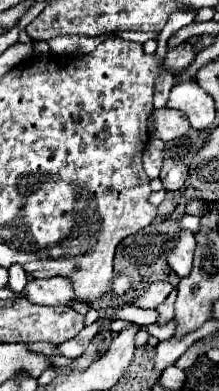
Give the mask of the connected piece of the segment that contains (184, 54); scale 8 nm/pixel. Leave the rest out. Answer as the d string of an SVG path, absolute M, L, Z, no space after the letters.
M185 42L181 46L175 46L165 56L165 64L171 72L183 72L193 60L195 60L195 46L189 44L189 42Z

